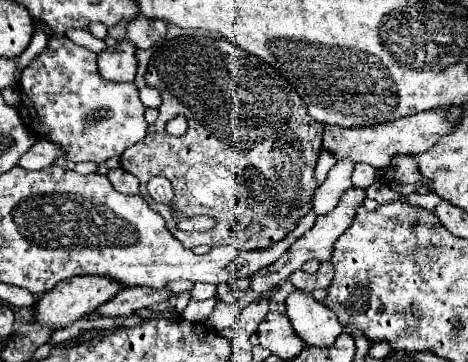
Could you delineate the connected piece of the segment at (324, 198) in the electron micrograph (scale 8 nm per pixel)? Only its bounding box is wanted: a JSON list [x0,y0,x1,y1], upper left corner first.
[312,160,352,214]

